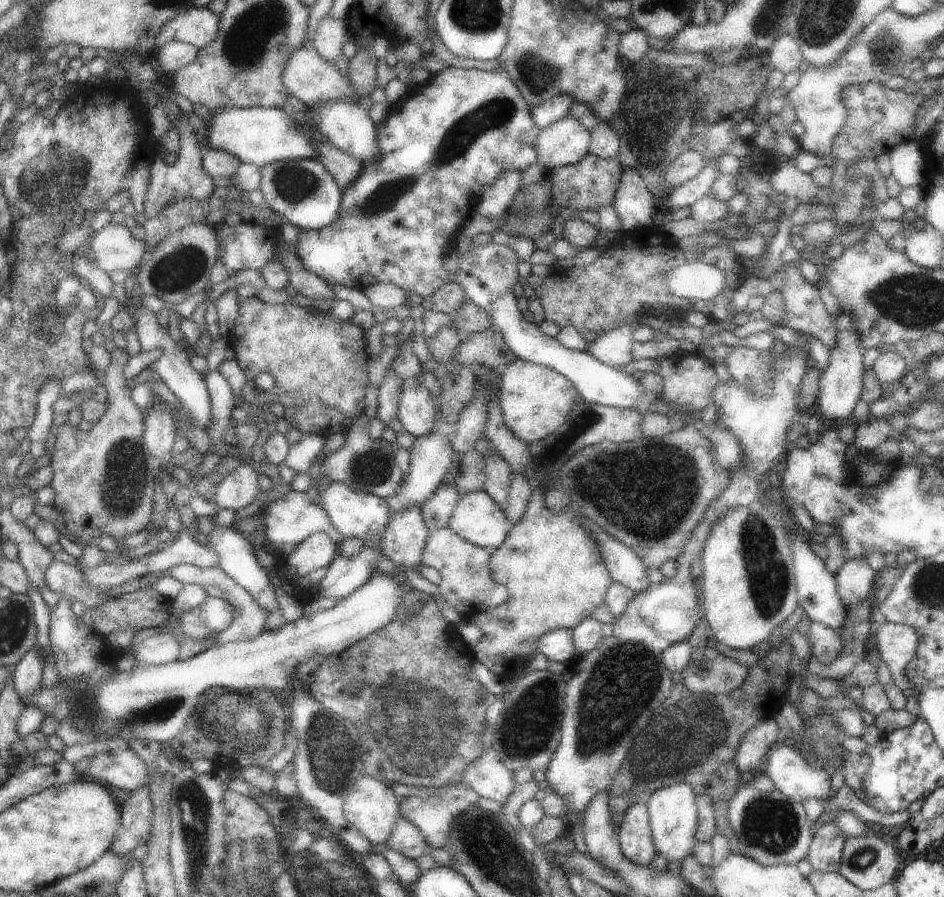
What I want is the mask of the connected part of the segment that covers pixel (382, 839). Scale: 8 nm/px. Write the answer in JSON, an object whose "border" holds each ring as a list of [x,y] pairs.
{"border":[[[360,776],[360,779],[348,790],[346,803],[342,815],[346,822],[357,828],[373,844],[386,844],[388,837],[395,829],[396,821],[402,817],[399,798],[389,790],[380,779]]]}

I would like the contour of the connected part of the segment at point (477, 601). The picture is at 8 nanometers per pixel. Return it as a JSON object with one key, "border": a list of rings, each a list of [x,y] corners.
{"border":[[[446,526],[429,533],[421,562],[424,566],[436,568],[441,574],[441,581],[437,586],[442,600],[445,600],[450,608],[468,618],[476,613],[496,608],[508,598],[507,588],[491,579],[489,560],[492,552],[494,550],[480,548],[464,540]]]}

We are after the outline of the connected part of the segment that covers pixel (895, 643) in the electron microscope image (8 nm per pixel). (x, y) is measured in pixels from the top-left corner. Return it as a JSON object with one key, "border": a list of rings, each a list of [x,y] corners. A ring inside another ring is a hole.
{"border":[[[886,621],[884,624],[875,625],[873,634],[876,636],[876,646],[878,647],[878,654],[882,661],[884,661],[894,680],[896,681],[900,674],[904,672],[906,665],[917,655],[917,646],[919,636],[916,634],[914,628]]]}

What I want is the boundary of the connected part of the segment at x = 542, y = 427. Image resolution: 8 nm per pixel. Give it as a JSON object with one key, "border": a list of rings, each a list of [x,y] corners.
{"border":[[[517,358],[500,371],[500,378],[499,402],[504,420],[519,439],[530,444],[563,429],[566,416],[569,416],[572,404],[578,398],[577,388],[567,376],[561,375],[553,367]]]}

